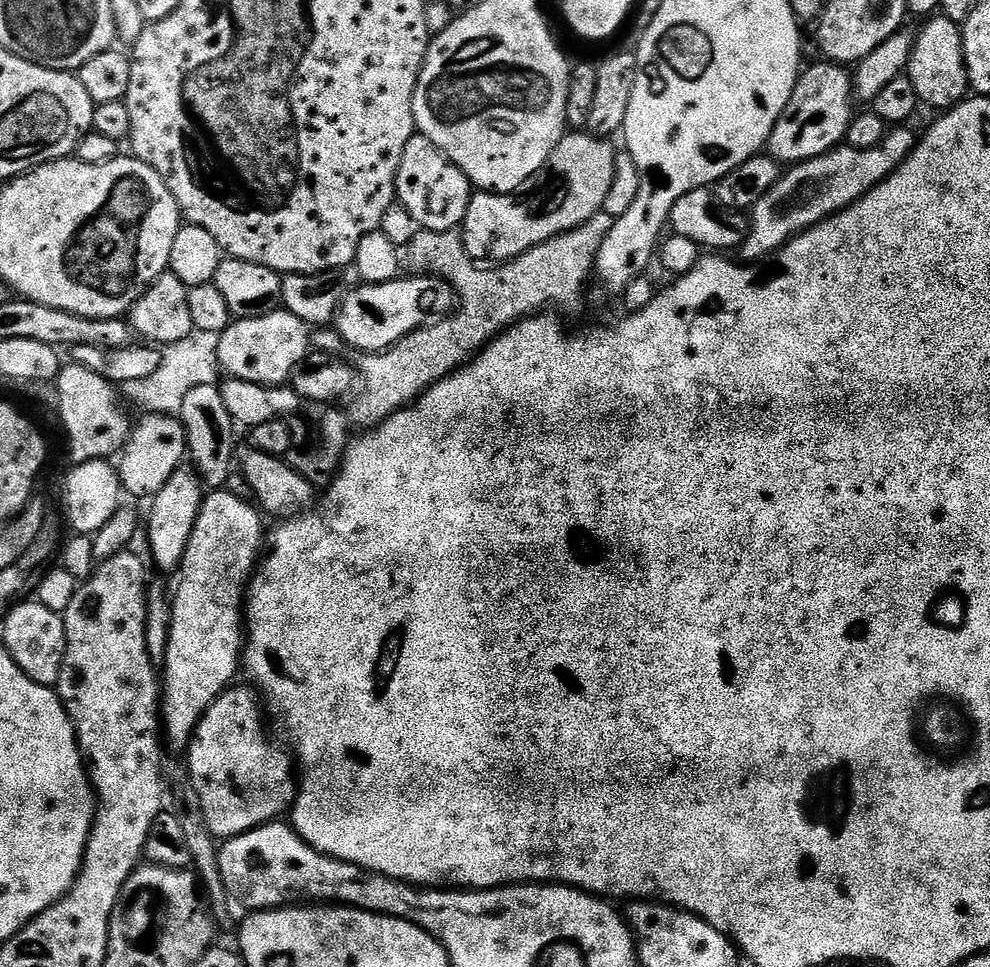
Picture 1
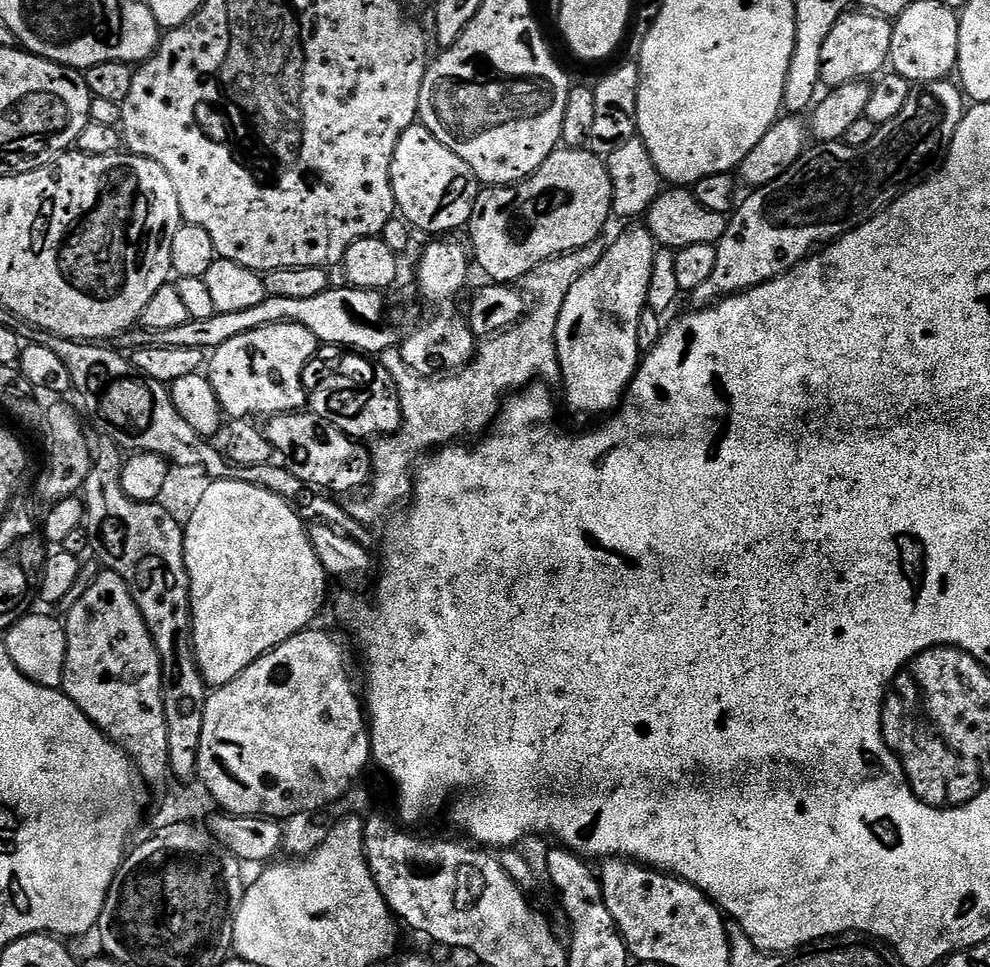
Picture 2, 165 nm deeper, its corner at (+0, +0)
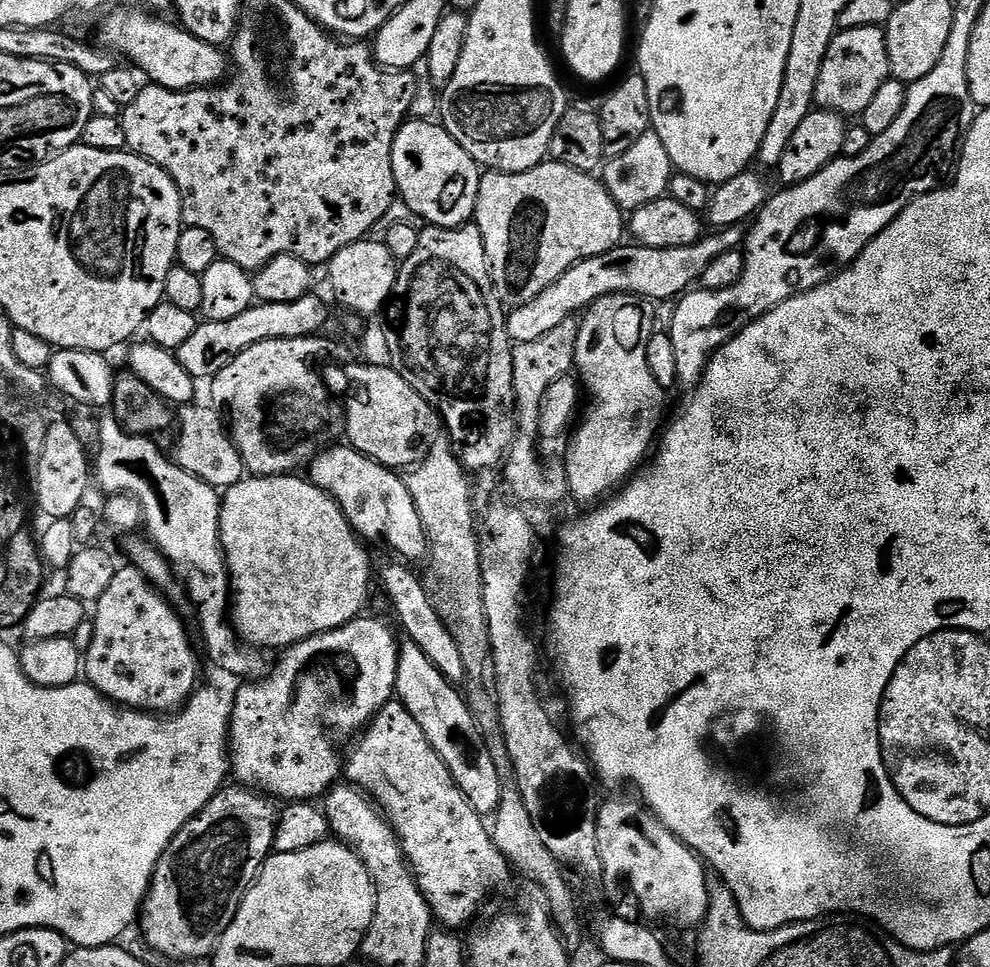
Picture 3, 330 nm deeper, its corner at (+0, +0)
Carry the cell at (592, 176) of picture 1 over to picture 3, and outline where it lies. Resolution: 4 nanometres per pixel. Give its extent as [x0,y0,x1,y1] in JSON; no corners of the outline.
[474,162,626,310]

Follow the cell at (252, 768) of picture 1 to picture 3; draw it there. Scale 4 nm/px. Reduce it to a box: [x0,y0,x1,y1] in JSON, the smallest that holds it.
[228,618,400,802]

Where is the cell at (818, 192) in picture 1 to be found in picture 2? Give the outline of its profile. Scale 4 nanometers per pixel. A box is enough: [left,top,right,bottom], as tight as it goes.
[690,79,966,306]

